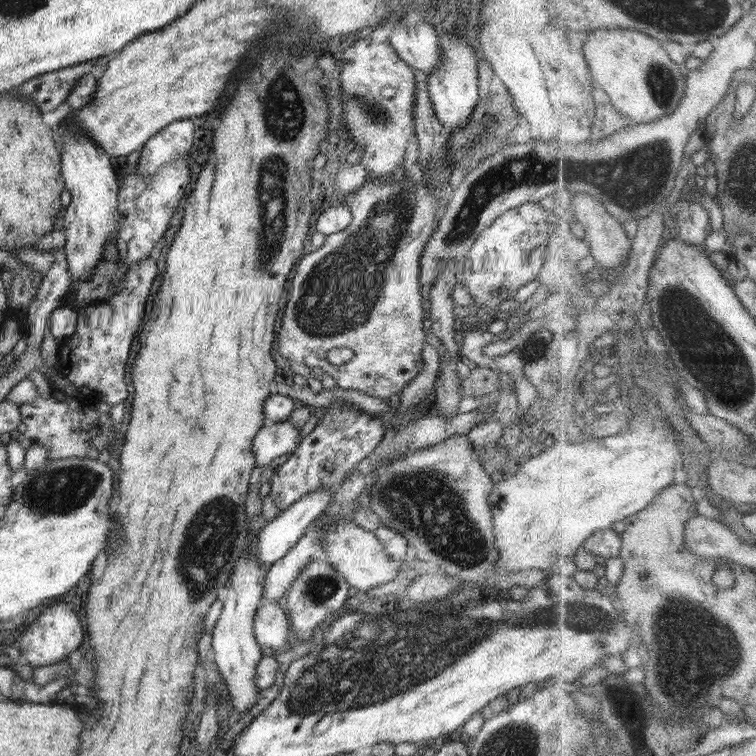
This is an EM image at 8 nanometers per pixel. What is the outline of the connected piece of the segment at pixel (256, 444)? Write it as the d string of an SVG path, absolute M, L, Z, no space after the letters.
M290 420L260 427L252 445L257 466L268 467L274 458L296 448L300 442L298 433Z

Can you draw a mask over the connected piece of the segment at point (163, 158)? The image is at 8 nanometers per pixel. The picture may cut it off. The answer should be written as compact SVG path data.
M182 119L167 124L158 134L143 144L143 149L135 166L140 176L154 176L159 168L188 154L193 144L194 123Z

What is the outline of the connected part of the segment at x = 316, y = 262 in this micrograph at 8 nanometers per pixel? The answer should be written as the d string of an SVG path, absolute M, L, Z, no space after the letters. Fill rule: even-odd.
M399 175L389 181L381 181L380 179L371 178L366 184L363 184L358 190L351 192L346 196L345 204L349 206L352 214L352 222L348 228L344 228L342 232L336 232L328 236L324 245L316 251L304 255L299 261L297 268L292 278L292 288L290 288L290 300L284 308L284 316L282 316L282 326L278 332L278 352L280 356L287 359L289 362L306 365L313 368L320 368L322 372L329 374L336 379L336 386L344 390L357 390L373 396L374 398L387 399L394 394L399 394L402 389L412 381L418 373L424 368L424 361L422 359L422 349L425 344L426 331L424 331L424 304L422 304L421 283L419 279L420 273L420 257L425 250L425 243L430 240L434 231L436 231L436 214L441 206L439 205L439 198L435 193L434 187L426 185L426 180L420 184L414 183L414 180L409 176ZM332 348L350 348L355 352L353 358L342 365L330 364L327 353Z

